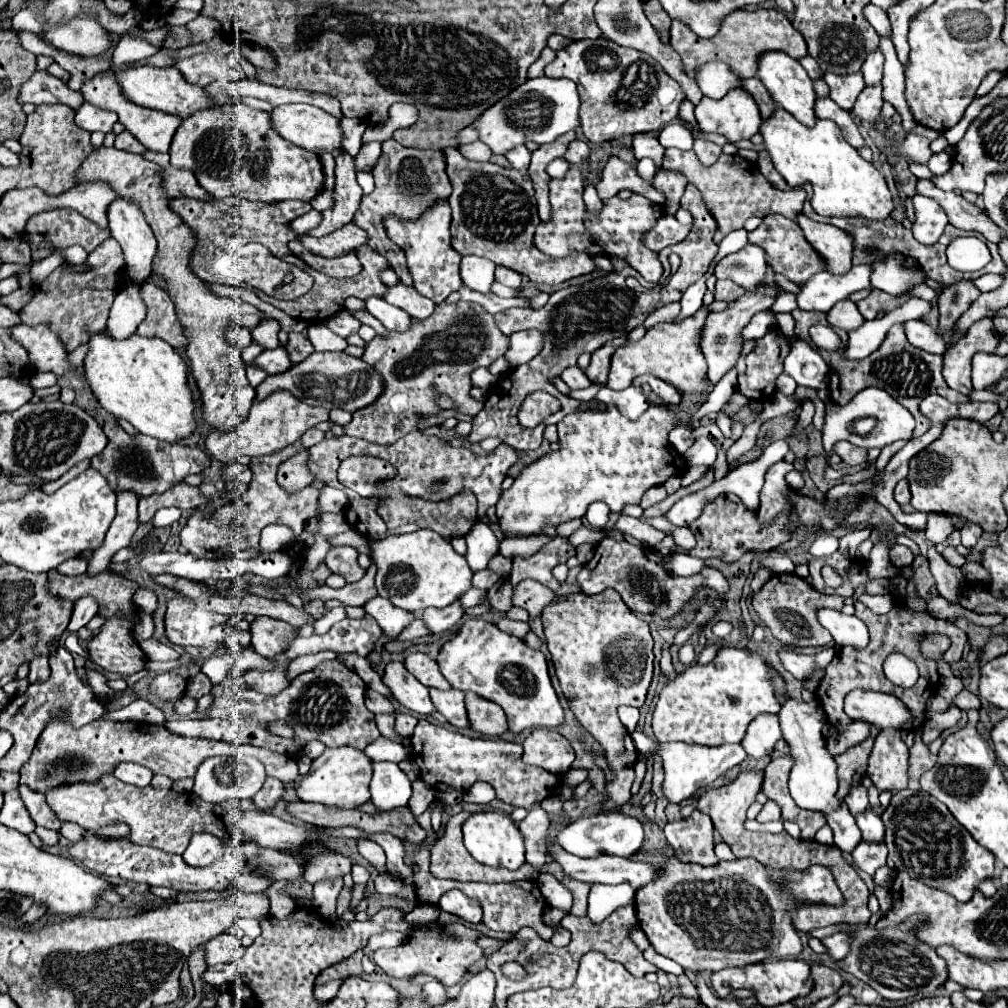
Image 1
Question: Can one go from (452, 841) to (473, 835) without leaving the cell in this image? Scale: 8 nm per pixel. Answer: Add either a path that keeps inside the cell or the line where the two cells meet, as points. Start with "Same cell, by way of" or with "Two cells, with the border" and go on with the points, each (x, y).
Two cells, with the border (471, 814), (462, 825), (463, 842), (468, 853), (476, 861), (491, 868), (506, 868), (509, 870), (519, 869), (525, 862)

